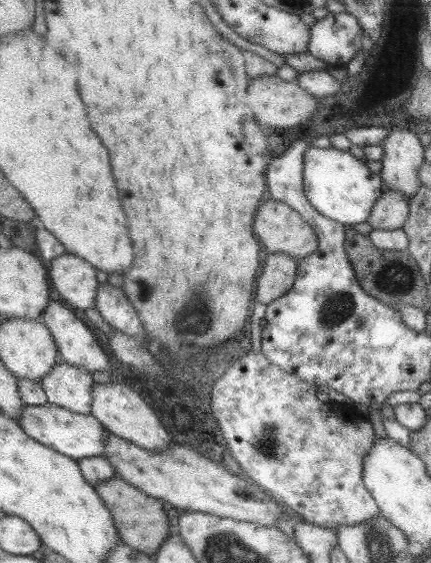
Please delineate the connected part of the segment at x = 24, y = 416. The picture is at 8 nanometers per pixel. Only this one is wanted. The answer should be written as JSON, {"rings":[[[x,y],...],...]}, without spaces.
{"rings":[[[45,402],[39,405],[23,406],[20,409],[16,423],[23,430],[23,433],[31,437],[31,439],[71,459],[104,455],[102,453],[104,433],[107,431],[90,414],[73,413],[68,409],[63,409],[63,407]]]}

